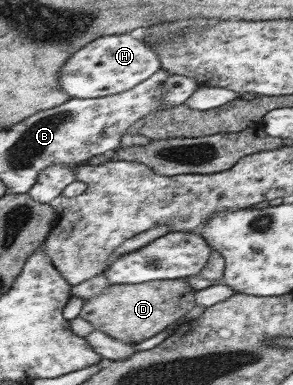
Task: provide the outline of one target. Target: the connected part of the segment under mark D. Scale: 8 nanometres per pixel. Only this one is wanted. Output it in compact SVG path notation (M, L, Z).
M187 278L177 281L154 281L137 284L109 285L96 297L85 299L80 318L92 323L95 330L124 343L136 344L150 339L170 325L179 323L182 316L197 304L197 291Z

